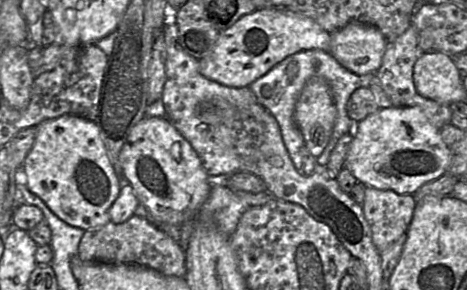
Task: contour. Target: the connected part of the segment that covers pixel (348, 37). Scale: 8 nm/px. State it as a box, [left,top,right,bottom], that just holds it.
[330,21,387,75]

